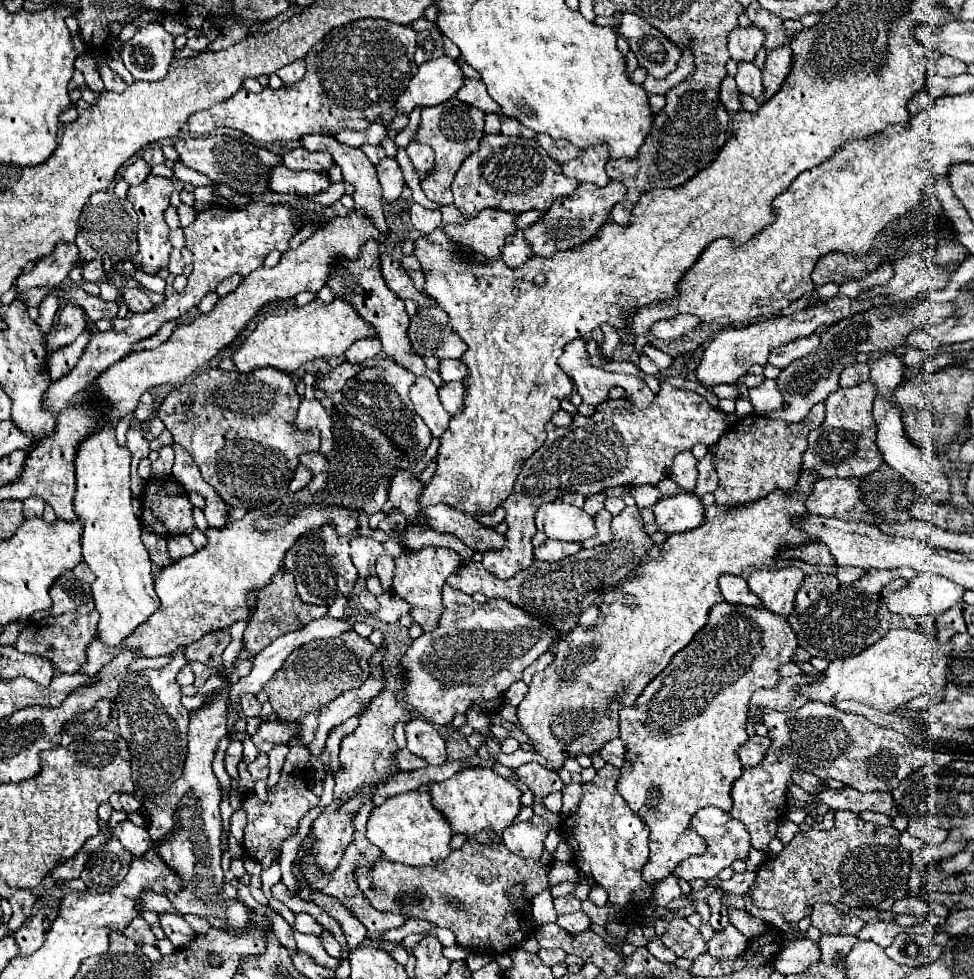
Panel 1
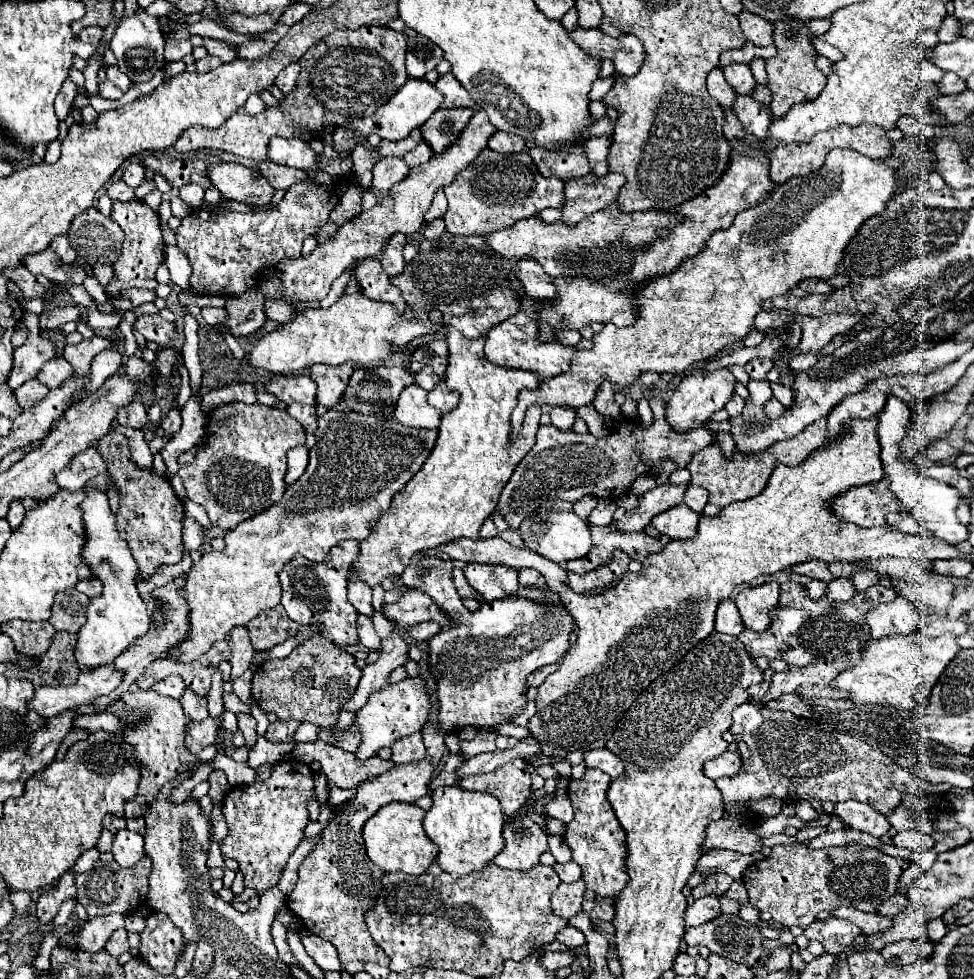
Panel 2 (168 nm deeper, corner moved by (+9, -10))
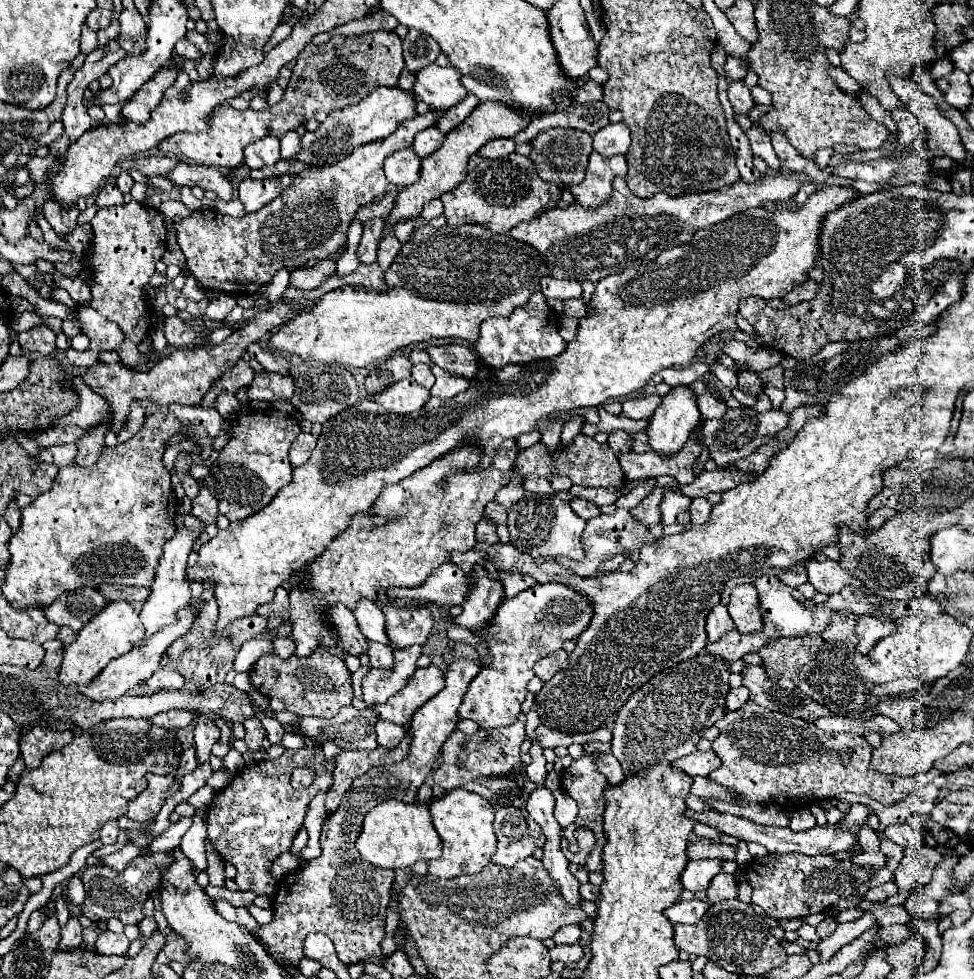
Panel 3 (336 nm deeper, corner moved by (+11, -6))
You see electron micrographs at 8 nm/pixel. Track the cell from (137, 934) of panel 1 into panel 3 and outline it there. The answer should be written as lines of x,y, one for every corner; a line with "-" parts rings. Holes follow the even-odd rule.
103,932
95,940
95,950
105,956
123,956
129,950
129,940
125,934

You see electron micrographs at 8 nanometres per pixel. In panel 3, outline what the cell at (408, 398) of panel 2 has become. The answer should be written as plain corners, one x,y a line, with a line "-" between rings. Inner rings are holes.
411,378
399,380
399,384
391,384
387,390
373,394
373,402
383,406
385,410
397,412
397,414
413,414
429,400
429,390
415,384

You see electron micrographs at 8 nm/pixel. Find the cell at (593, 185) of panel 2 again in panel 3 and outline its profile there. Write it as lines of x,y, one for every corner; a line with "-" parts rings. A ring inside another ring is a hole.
591,152
587,176
581,184
569,186
575,200
583,204
583,208
595,208
595,204
603,204
607,200
607,192
611,192
611,182
615,176
627,174
627,158
625,156
601,156
599,152

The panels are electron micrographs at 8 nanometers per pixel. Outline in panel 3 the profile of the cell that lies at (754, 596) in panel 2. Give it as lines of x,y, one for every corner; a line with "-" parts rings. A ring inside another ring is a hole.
741,584
733,588
727,610
739,632
757,632
763,628
759,598
755,588
751,588
751,584

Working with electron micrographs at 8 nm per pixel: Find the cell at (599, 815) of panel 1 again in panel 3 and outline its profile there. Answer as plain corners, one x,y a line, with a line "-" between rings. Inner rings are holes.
585,752
581,758
573,760
573,764
563,770
561,784
563,784
565,792
567,792
567,794
577,802
577,806
579,806
579,816
577,816
577,820
563,830
563,832
565,832
565,838
569,838
569,850
571,850
573,854
579,852
579,846
577,846
577,840
575,840
575,830
577,830
577,828
589,828
589,830
593,830
593,834
595,834
595,838
597,838
597,844
593,846
591,854
587,856
585,868
587,868
589,872
601,872
601,866
603,866
603,862
601,862
601,850
603,850
603,840
605,840
605,836
603,836
603,812
605,812
603,790
607,788
607,780
603,780
603,774
601,774
601,772
597,770
597,766
595,766
595,754

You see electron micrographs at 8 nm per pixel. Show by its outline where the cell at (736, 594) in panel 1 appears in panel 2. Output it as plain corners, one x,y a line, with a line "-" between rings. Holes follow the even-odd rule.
721,600
715,616
715,630
723,634
733,634
733,636
739,636
745,630
733,600

